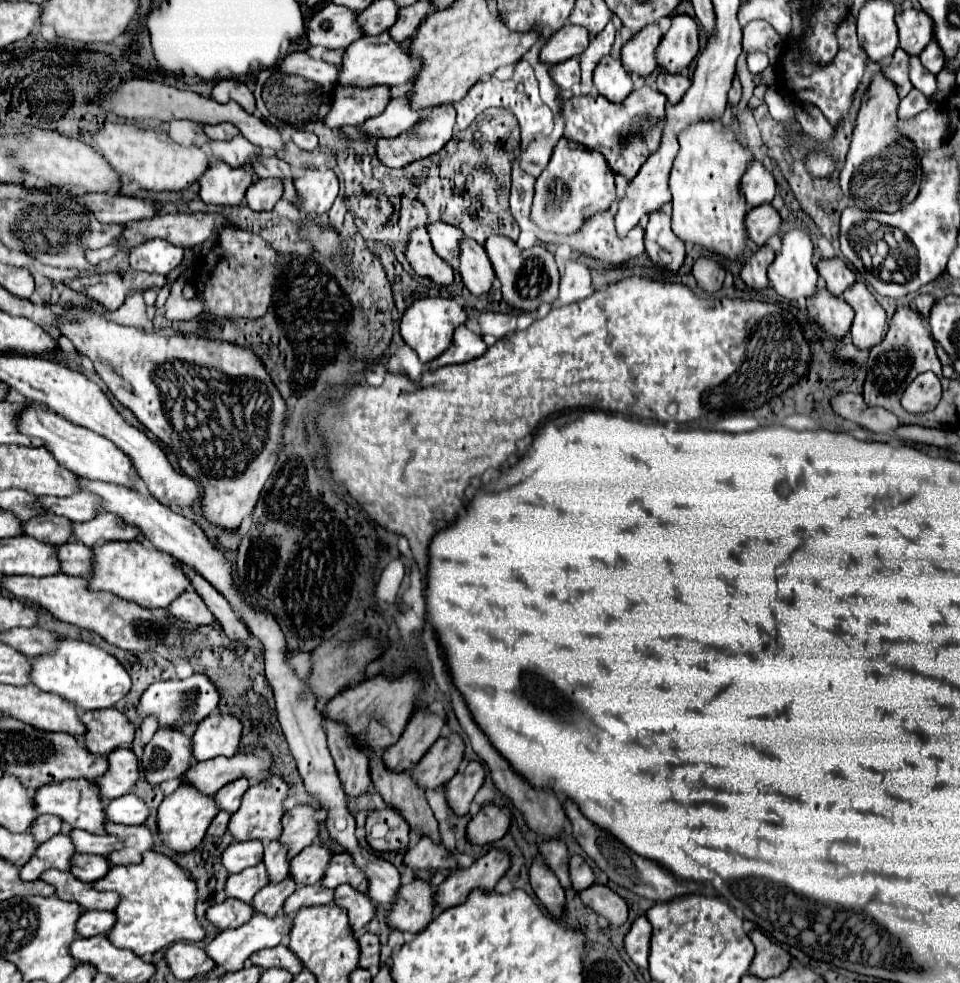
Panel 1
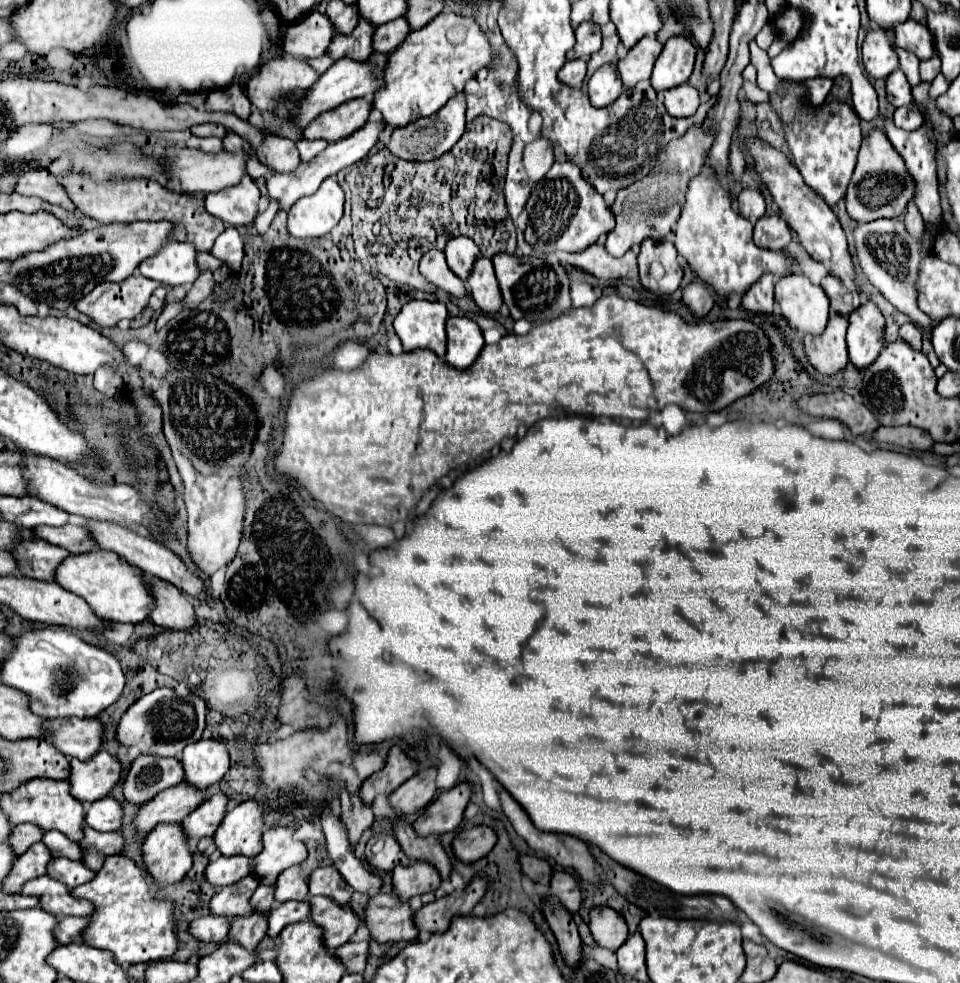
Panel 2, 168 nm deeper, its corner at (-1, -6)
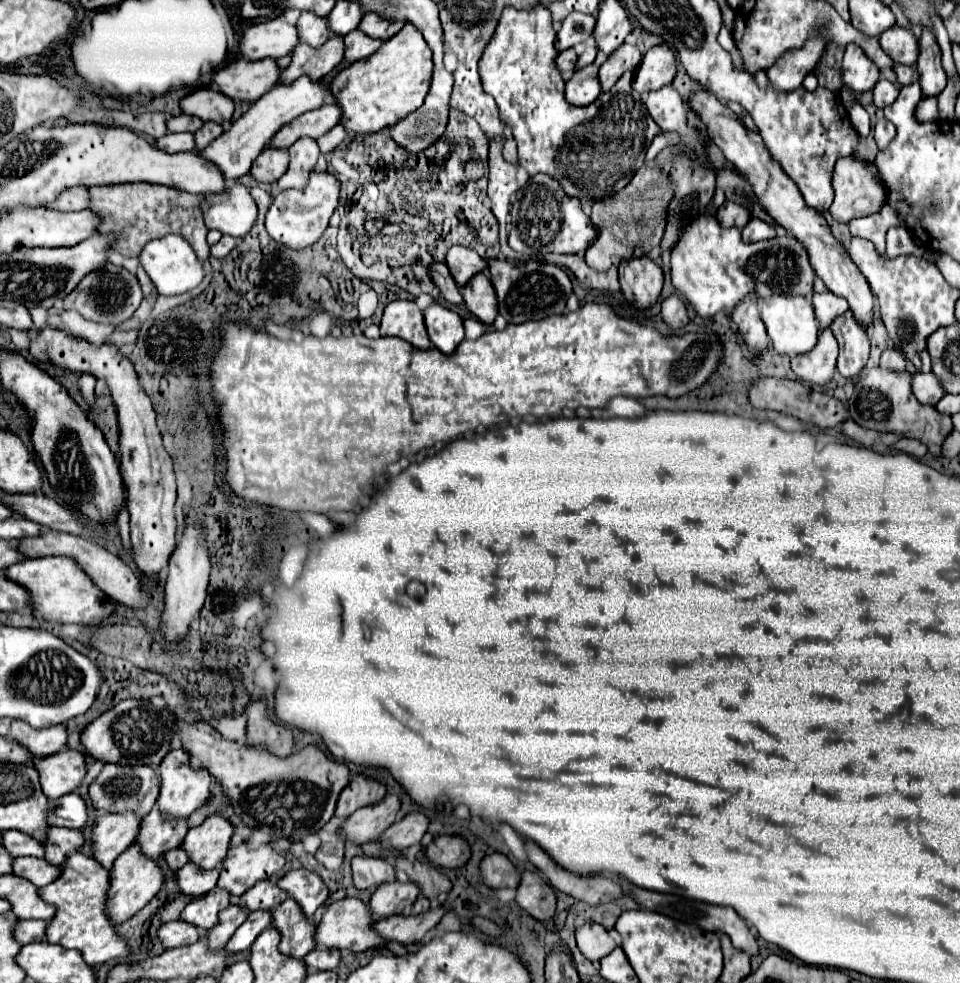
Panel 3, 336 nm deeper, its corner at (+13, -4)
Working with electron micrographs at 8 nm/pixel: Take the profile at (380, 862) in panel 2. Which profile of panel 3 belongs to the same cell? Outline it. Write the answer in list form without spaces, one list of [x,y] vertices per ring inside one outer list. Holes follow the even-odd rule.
[[[356,856],[352,858],[352,874],[354,874],[354,886],[358,890],[376,890],[384,882],[394,882],[394,866],[386,862],[384,858],[372,858],[372,856]]]

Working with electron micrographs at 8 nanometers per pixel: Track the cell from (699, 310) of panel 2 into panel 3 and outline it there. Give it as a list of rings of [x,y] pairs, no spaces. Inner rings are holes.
[[[672,294],[672,296],[668,296],[668,298],[662,302],[662,318],[664,318],[664,322],[666,322],[672,330],[684,328],[684,326],[690,322],[686,304],[684,304],[684,300],[682,300],[678,294]]]

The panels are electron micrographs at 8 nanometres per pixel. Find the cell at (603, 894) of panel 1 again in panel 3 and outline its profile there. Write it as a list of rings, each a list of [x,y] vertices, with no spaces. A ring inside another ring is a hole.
[[[584,922],[580,928],[576,928],[576,942],[580,952],[592,962],[616,948],[616,942],[608,936],[608,930],[598,922]]]

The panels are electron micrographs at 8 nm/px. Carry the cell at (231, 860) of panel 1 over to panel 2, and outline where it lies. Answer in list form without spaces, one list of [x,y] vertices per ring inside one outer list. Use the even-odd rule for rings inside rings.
[[[218,856],[218,860],[210,860],[210,864],[204,870],[204,878],[210,886],[214,888],[224,888],[228,884],[234,884],[250,874],[250,858],[244,856],[234,856],[234,858],[224,858]]]

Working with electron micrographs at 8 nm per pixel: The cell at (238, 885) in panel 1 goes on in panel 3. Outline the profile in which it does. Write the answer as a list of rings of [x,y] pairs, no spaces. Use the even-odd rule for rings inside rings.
[[[216,886],[208,894],[188,902],[188,906],[182,912],[182,920],[200,926],[200,930],[210,930],[212,926],[216,926],[218,912],[230,904],[230,898],[232,894],[228,894],[226,890],[218,890]]]

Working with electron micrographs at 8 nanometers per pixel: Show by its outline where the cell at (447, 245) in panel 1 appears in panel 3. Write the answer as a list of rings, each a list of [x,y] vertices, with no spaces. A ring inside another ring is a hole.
[[[452,246],[446,254],[446,266],[454,278],[454,282],[462,288],[474,274],[482,272],[486,268],[486,260],[482,260],[474,250]]]

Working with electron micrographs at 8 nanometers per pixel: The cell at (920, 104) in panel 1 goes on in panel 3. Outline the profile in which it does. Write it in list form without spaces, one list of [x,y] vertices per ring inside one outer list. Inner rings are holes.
[[[886,118],[878,120],[876,134],[874,134],[878,148],[886,148],[894,136],[896,136],[896,126],[892,126],[892,122],[888,122]]]

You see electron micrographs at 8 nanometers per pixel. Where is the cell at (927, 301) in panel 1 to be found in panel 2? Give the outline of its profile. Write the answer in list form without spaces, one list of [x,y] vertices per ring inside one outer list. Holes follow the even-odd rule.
[[[906,322],[900,326],[898,330],[898,338],[902,338],[906,344],[910,344],[910,348],[920,350],[922,348],[922,330],[920,326],[916,326],[914,322]]]

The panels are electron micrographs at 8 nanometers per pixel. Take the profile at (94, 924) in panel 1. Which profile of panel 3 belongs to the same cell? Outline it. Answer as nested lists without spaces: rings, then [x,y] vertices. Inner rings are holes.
[[[20,920],[14,930],[16,940],[22,944],[44,940],[44,926],[48,926],[48,922],[44,920]]]

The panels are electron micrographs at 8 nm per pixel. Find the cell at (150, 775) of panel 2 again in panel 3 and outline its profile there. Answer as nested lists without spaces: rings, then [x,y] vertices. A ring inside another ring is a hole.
[[[106,764],[100,776],[90,784],[90,798],[94,808],[102,808],[106,812],[124,812],[136,810],[138,816],[146,816],[156,798],[160,794],[160,776],[152,766],[120,766],[120,764]]]

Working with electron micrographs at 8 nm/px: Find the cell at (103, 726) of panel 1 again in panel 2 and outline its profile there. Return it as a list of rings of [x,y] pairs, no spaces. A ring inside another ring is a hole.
[[[44,720],[44,738],[64,756],[88,760],[102,744],[102,726],[98,720]]]

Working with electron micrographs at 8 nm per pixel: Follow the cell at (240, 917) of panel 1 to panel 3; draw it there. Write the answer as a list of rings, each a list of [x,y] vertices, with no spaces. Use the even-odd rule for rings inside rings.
[[[182,920],[178,922],[166,922],[160,926],[158,936],[166,948],[176,948],[176,946],[188,946],[200,938],[200,930],[192,924],[186,924]]]

